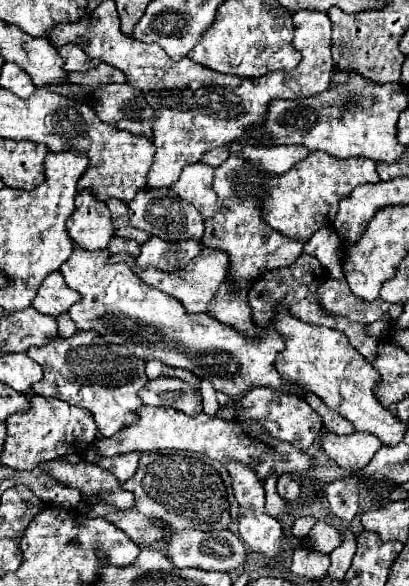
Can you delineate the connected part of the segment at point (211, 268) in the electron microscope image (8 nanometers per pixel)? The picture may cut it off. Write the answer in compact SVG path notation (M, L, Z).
M203 247L203 251L195 259L191 259L181 271L173 271L173 273L159 271L155 267L141 269L141 267L135 265L135 257L131 257L131 255L111 255L109 259L113 263L127 263L143 283L147 283L147 285L151 285L151 287L155 287L155 289L159 289L159 291L175 297L185 307L187 313L205 313L207 311L209 301L217 293L219 285L227 279L227 261L229 261L229 257L225 253L211 251L207 247Z

